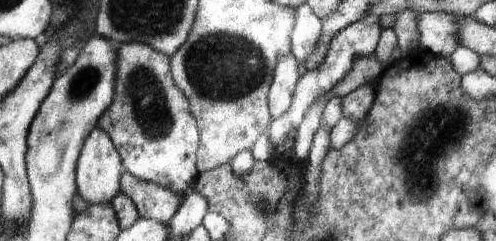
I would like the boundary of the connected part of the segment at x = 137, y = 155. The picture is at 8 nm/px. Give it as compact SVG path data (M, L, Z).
M141 41L119 44L118 54L116 98L100 121L100 128L112 136L125 158L126 171L136 178L158 183L179 194L187 192L191 186L195 188L199 178L197 150L200 144L197 118L188 96L177 86L173 77L172 58Z

